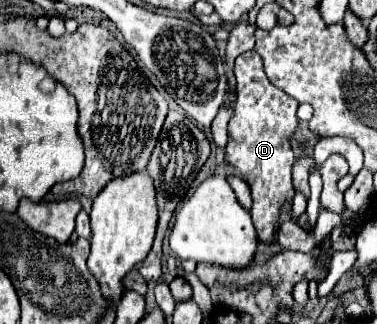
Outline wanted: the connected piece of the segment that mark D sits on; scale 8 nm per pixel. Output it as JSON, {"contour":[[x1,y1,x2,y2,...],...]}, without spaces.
{"contour":[[252,50,244,52,234,62,238,100,234,116,228,122,228,144,226,144,226,164,236,168,252,188,252,220,262,244,272,244,278,230,282,208,292,202,292,164,294,152,290,140,298,128,298,102,286,92,280,92,272,82,268,82,262,68,262,58]]}

